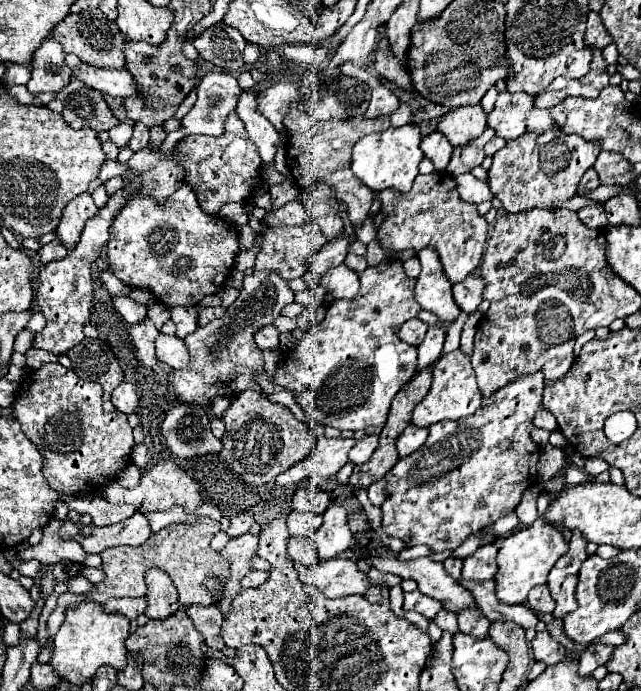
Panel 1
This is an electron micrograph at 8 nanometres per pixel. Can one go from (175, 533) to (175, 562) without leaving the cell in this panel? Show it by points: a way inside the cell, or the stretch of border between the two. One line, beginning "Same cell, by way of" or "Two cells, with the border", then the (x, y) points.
Same cell, by way of (176, 554)

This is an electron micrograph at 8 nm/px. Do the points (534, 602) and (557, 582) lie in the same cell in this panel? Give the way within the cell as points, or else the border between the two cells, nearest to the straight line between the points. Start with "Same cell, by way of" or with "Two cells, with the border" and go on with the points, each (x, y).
Two cells, with the border (547, 584), (548, 588), (550, 589), (552, 598), (555, 600), (555, 608), (552, 613)

